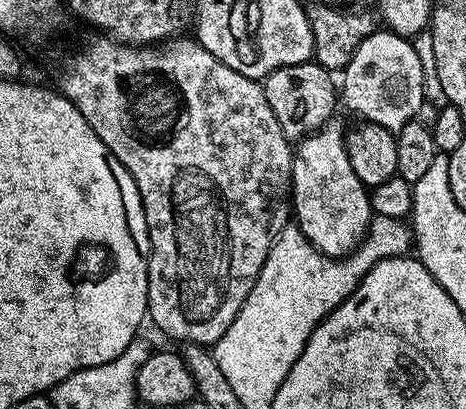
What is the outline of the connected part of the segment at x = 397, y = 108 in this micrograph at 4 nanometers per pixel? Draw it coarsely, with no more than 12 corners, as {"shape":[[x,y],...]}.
{"shape":[[377,31],[343,69],[343,107],[398,131],[425,108],[411,40]]}

